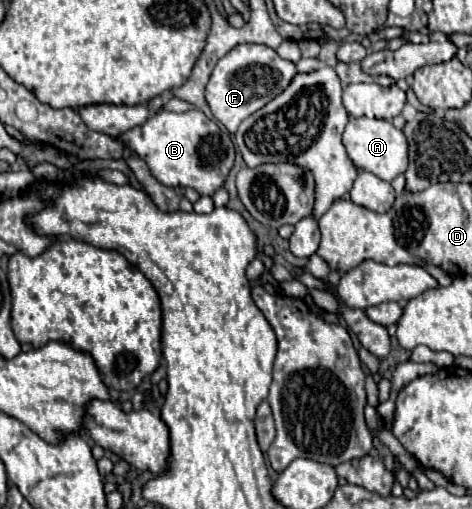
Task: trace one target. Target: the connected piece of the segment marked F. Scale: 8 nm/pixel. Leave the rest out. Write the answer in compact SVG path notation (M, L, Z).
M240 44L214 66L210 82L206 86L206 102L214 118L224 124L230 134L236 134L240 122L276 98L294 76L296 66L288 60L282 60L272 48L258 44Z

